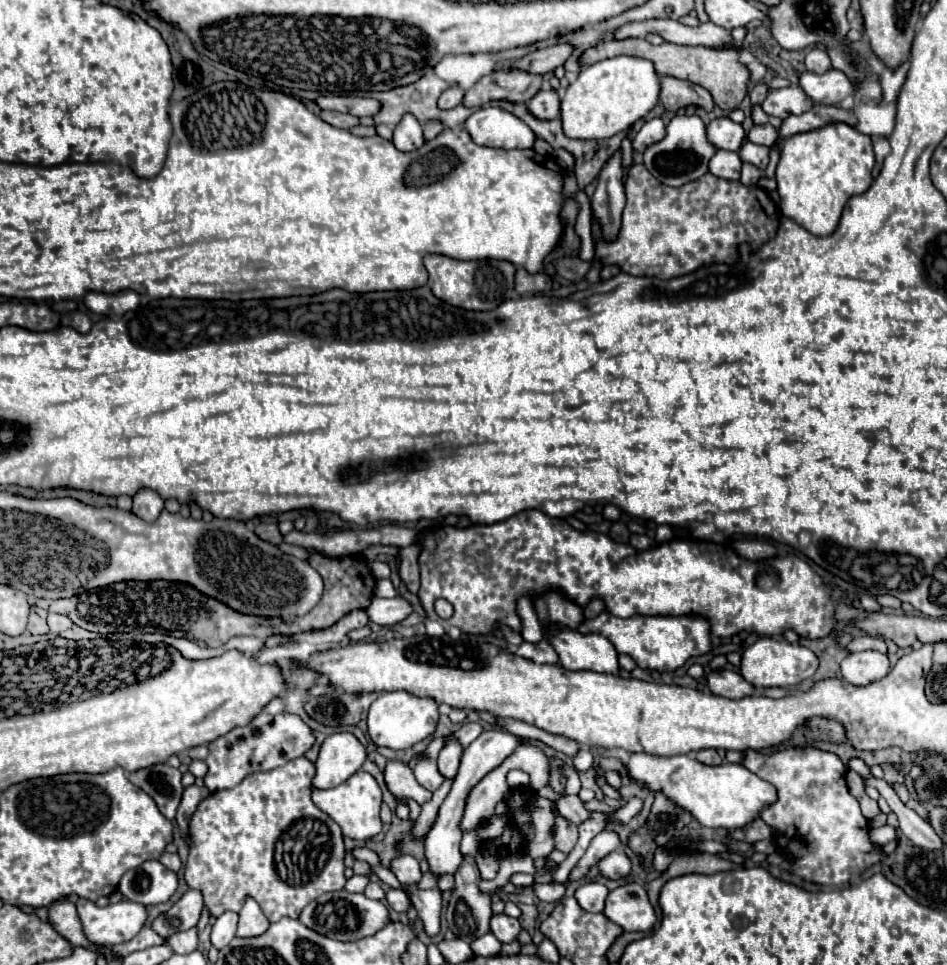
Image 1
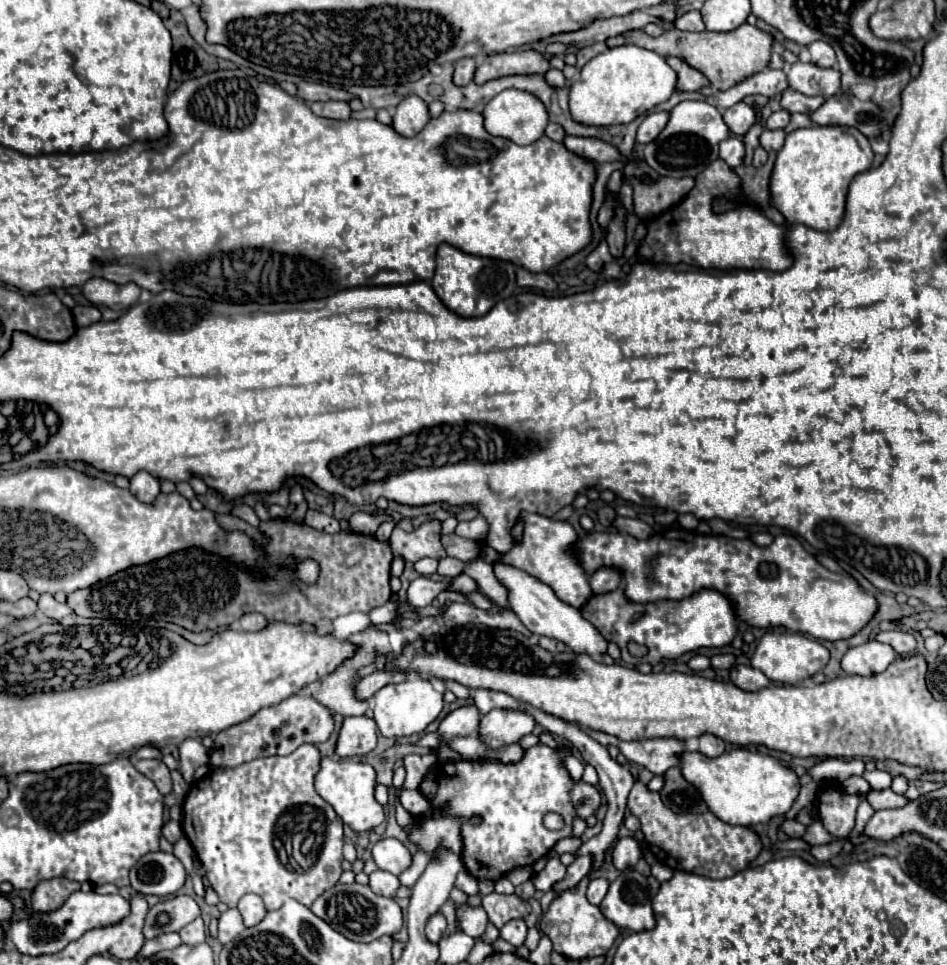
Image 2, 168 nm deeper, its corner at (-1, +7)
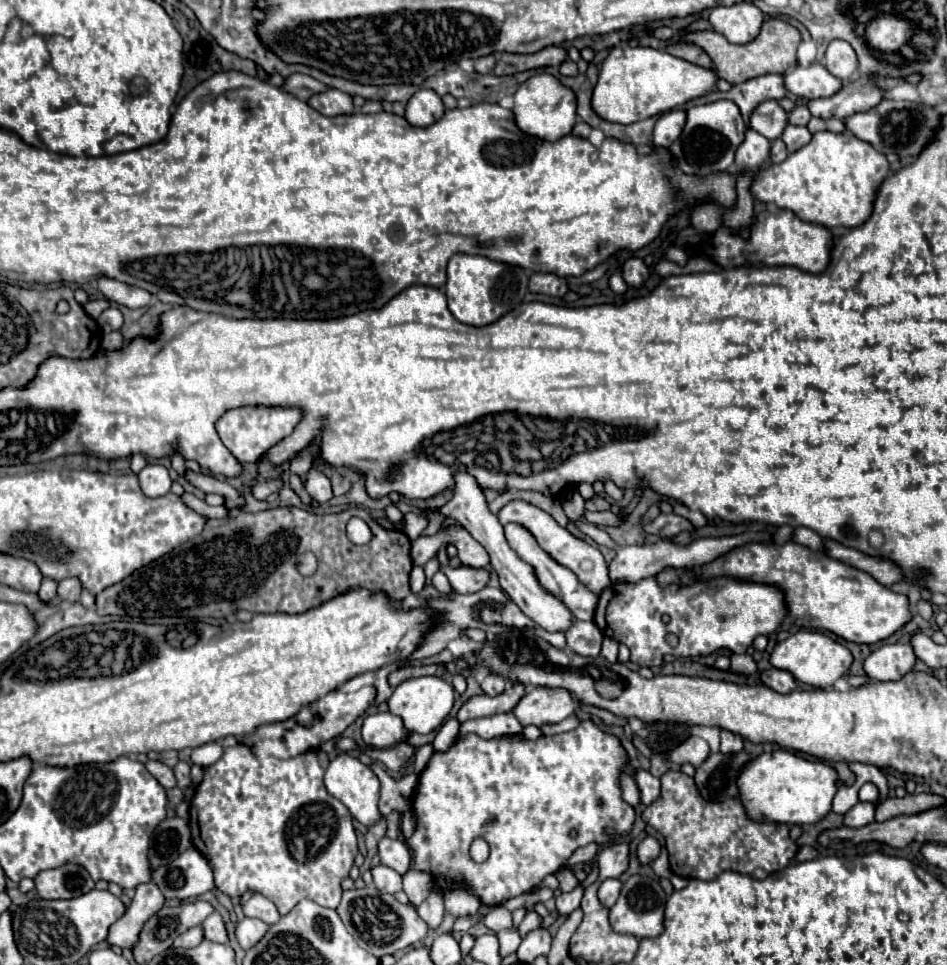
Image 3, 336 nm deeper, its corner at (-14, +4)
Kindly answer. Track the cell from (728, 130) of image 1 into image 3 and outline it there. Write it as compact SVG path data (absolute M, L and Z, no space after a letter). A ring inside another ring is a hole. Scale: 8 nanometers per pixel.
M765 100L751 112L749 126L761 136L775 140L787 126L787 112L775 100Z

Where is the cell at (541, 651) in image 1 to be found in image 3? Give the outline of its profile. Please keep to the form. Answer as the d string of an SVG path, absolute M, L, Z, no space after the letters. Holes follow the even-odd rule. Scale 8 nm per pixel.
M575 620L571 630L565 634L567 646L581 656L597 656L601 650L603 632L595 626L595 622Z

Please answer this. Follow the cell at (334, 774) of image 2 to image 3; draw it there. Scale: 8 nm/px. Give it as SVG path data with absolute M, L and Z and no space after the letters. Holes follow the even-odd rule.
M341 752L335 760L329 762L329 768L325 772L325 788L331 796L341 800L349 808L351 816L363 826L373 826L383 820L383 814L379 812L379 778L369 766L365 766L351 754Z

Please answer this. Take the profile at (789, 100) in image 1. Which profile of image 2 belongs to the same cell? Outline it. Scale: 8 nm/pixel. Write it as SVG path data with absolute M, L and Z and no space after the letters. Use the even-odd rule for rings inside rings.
M786 89L782 93L782 107L790 113L812 113L816 111L826 99L824 97L806 97L794 89Z

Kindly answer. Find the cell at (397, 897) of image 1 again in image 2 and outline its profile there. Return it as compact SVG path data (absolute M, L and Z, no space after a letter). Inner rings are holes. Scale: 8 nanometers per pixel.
M376 869L376 871L372 871L372 873L368 875L368 879L370 879L368 885L370 885L370 889L372 889L376 895L394 897L396 889L400 887L398 877L392 875L392 873L388 873L388 871L380 871L380 869Z

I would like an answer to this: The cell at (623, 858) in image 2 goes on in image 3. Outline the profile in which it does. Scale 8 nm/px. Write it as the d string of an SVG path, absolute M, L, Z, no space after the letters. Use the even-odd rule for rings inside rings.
M647 836L639 846L637 846L637 858L639 858L639 864L649 864L653 862L657 856L659 856L659 842L651 836Z

